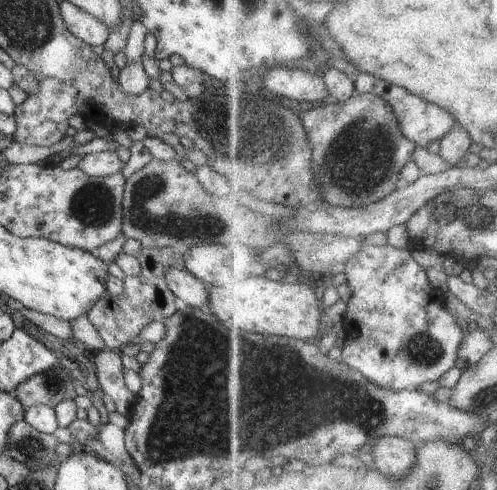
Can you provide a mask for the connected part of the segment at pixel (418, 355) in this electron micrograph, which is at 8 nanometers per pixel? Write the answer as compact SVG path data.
M366 245L346 263L346 275L354 294L345 315L352 322L352 334L345 342L344 362L384 388L395 391L417 389L426 382L440 380L457 366L467 334L458 324L458 317L444 303L445 291L432 284L428 268L414 258L412 251L390 245Z

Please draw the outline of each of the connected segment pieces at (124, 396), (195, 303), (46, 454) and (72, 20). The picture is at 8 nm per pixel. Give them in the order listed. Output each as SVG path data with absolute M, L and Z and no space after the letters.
M104 348L96 356L95 367L98 384L106 397L115 402L117 412L128 417L137 396L126 386L125 368L122 366L120 354Z
M168 267L165 270L165 279L176 298L181 298L190 307L207 310L208 285L205 282L178 267Z
M26 421L15 422L8 430L4 455L25 464L31 470L57 465L60 459L55 452L59 442L52 435L39 433Z
M70 1L60 3L59 11L70 32L87 45L102 46L108 40L111 30L98 17L78 8Z

